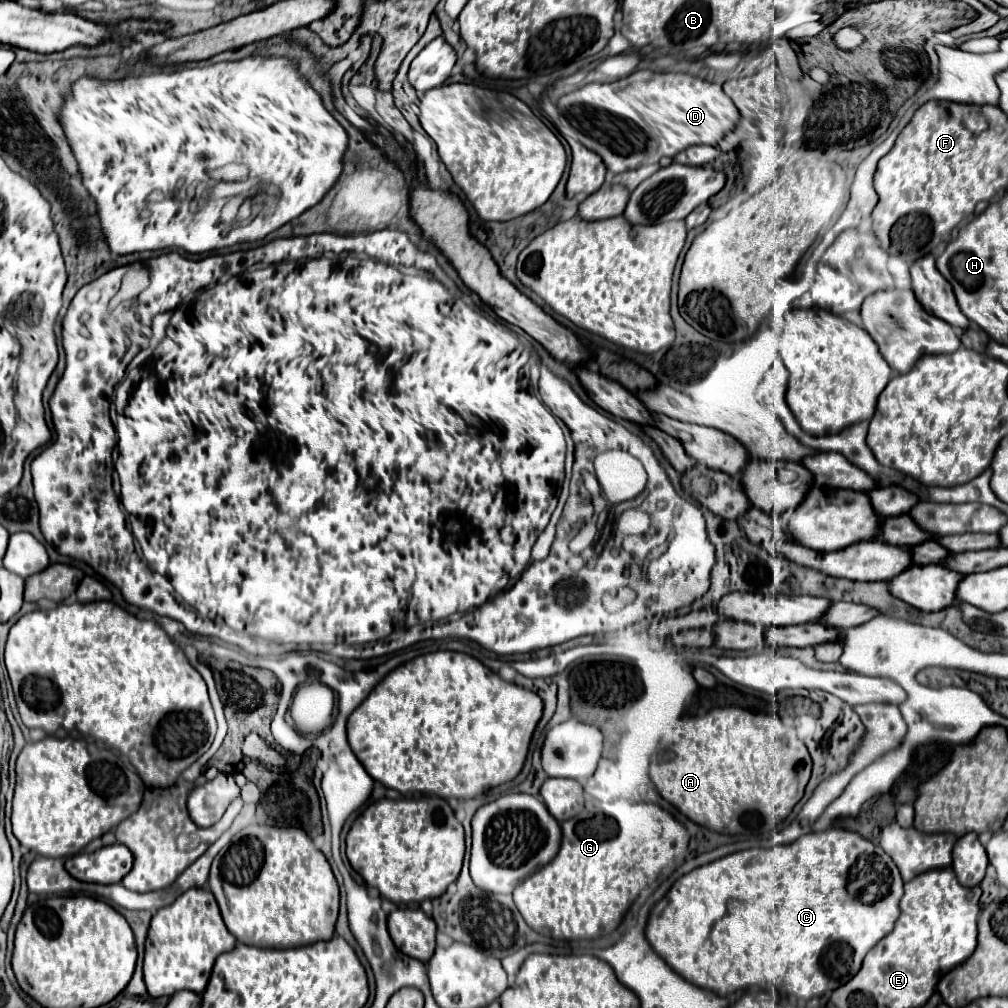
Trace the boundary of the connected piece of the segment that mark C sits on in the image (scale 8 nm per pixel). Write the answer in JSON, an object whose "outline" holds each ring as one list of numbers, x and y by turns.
{"outline":[[836,828,836,830,824,830,824,832,810,832,810,834,800,836,792,844,772,846,772,848,750,848,750,850,734,852,734,854,728,854,720,860,714,860,706,866,700,866,700,868,684,874,668,890,668,894,666,894,668,900,662,898,650,910,650,918,648,918,648,926,646,926,646,938,652,944,652,948,656,950,656,954,660,958,664,958,666,964,672,966,680,976,684,976,688,982,692,982,700,988,716,992,718,996,728,996,728,994,732,994,740,988,748,988,748,986,762,986,764,988,766,984,772,984,778,990,796,996,798,1000,810,1000,812,996,822,996,826,992,836,990,838,986,846,984,860,970,866,952,878,940,882,940,888,932,892,932,894,922,900,914,898,900,902,898,902,894,904,892,902,892,900,872,898,872,896,864,892,862,892,858,880,846,874,846,870,840,862,838,860,834,856,834,852,830]]}

